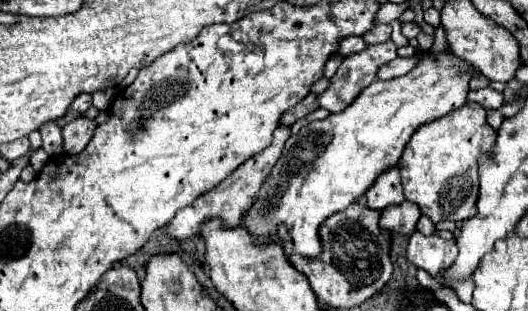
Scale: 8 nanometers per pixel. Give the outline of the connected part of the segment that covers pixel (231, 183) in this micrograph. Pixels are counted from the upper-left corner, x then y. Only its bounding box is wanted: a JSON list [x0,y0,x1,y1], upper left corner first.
[164,127,290,241]

